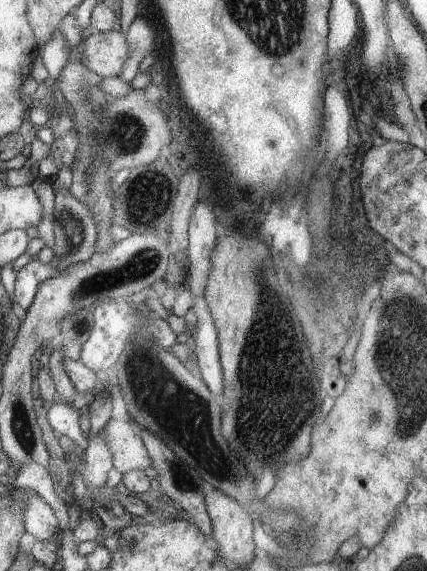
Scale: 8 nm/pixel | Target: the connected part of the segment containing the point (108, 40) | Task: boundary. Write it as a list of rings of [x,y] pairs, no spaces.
[[[118,28],[93,33],[85,39],[83,53],[93,73],[102,78],[117,77],[121,73],[123,59],[128,57],[128,41],[123,47],[123,32]]]

